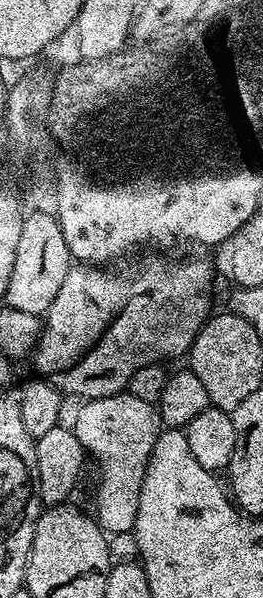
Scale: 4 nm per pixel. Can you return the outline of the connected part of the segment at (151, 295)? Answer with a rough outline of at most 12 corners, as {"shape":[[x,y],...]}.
{"shape":[[202,258],[72,268],[32,362],[79,399],[189,351]]}

